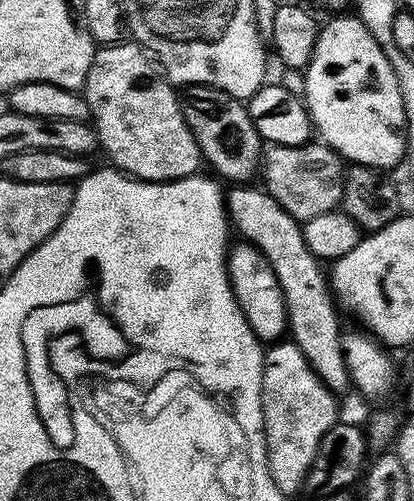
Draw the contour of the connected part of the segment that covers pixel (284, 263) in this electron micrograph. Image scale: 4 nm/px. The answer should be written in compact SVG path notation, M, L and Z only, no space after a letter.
M235 185L225 195L227 217L232 228L240 231L242 238L252 243L260 253L273 265L277 273L277 285L285 297L287 310L287 329L290 342L305 353L305 361L321 377L321 381L330 391L342 393L351 387L351 374L345 365L343 352L344 328L339 327L340 308L333 298L328 276L321 268L320 260L305 245L305 237L300 220L293 218L266 190L253 185Z

